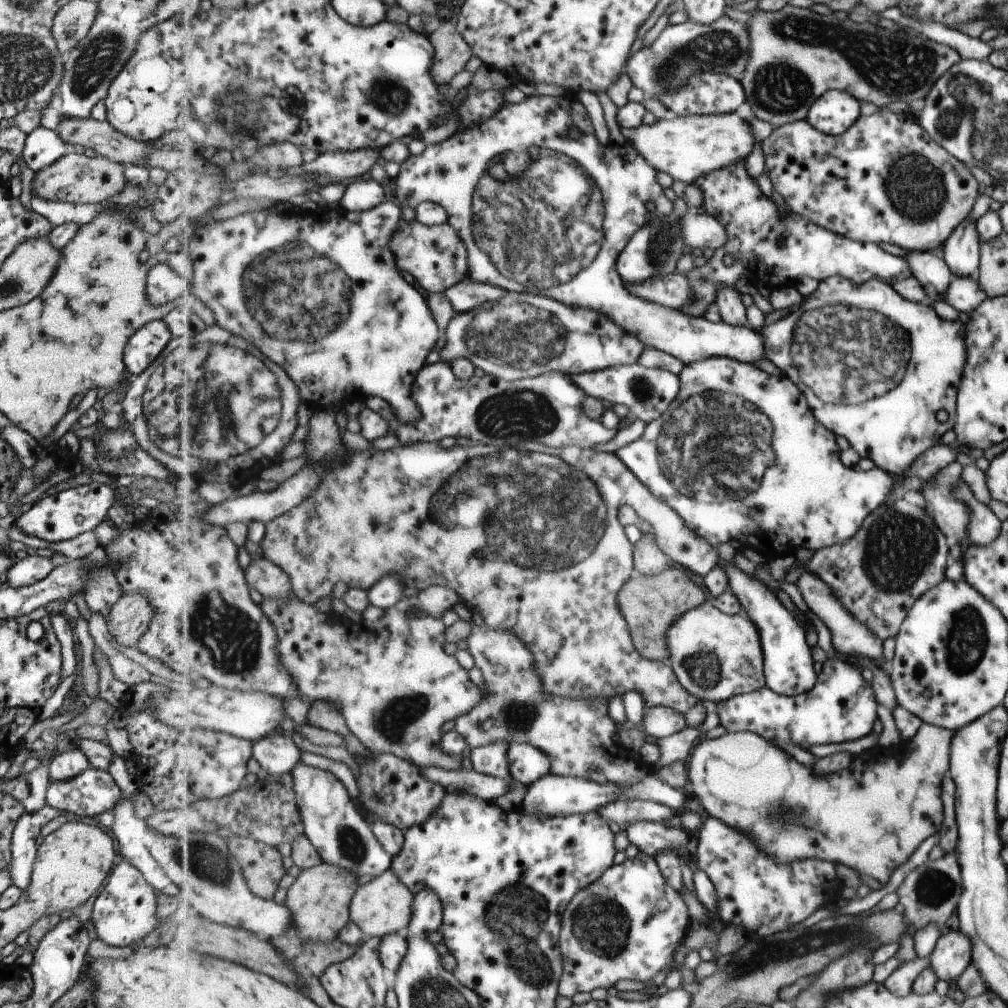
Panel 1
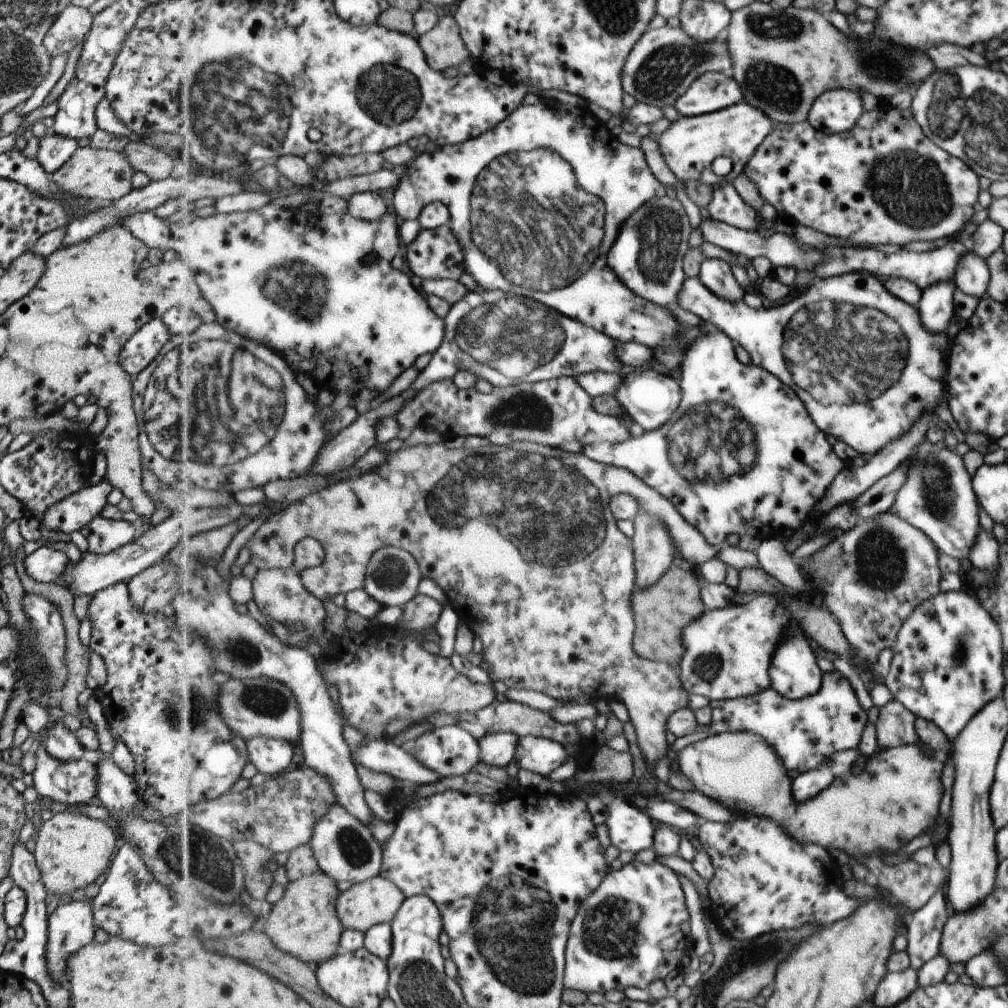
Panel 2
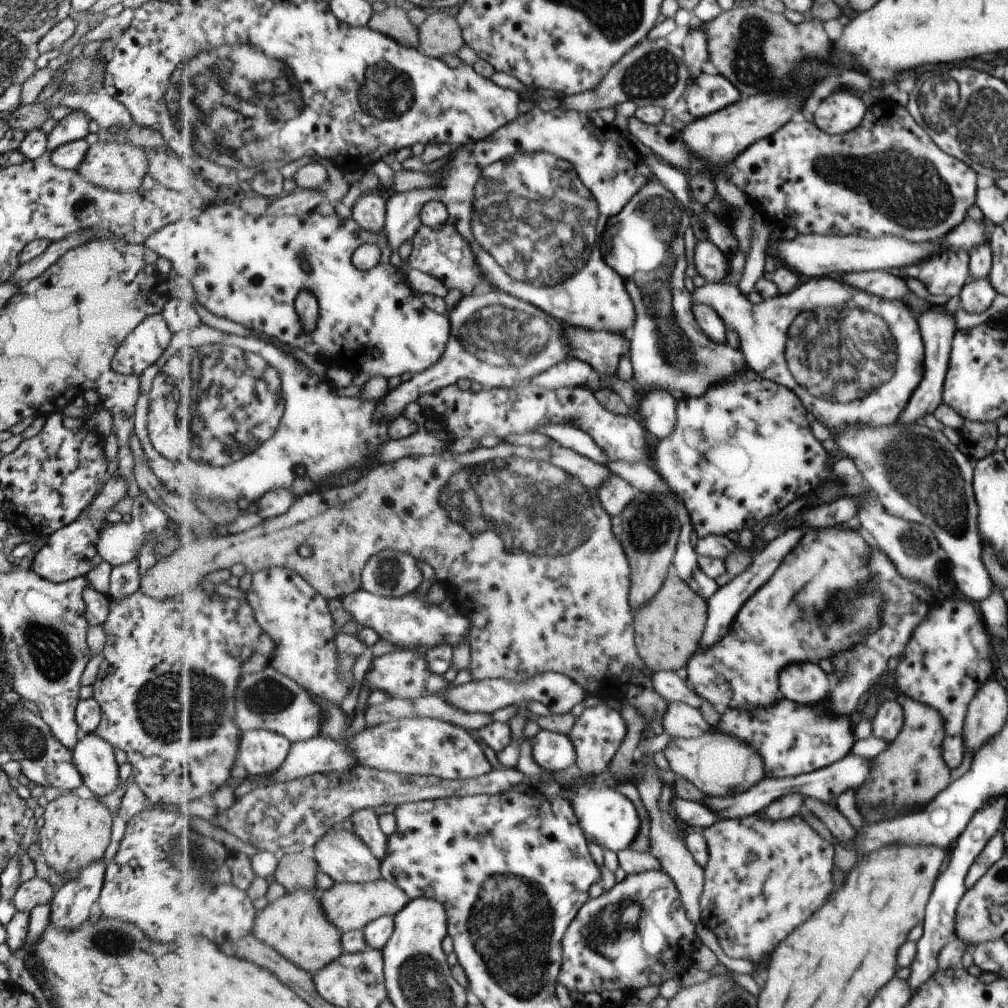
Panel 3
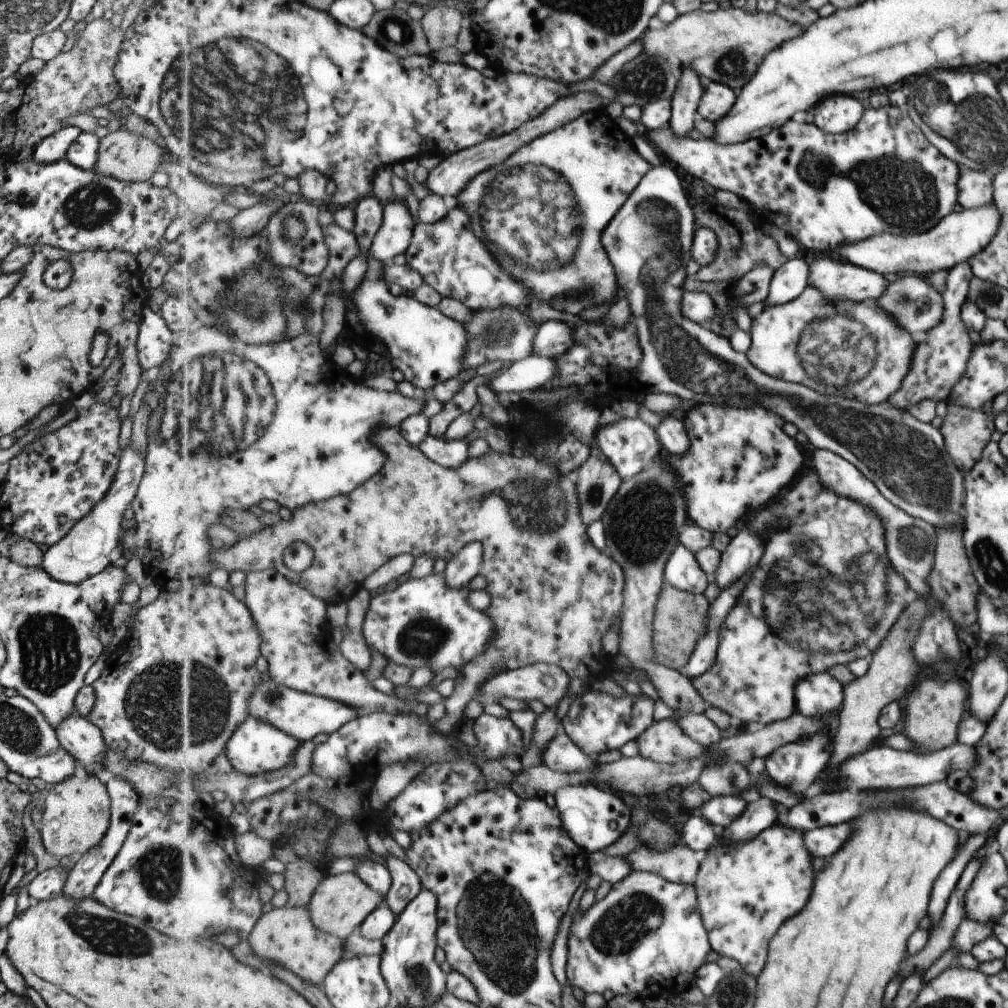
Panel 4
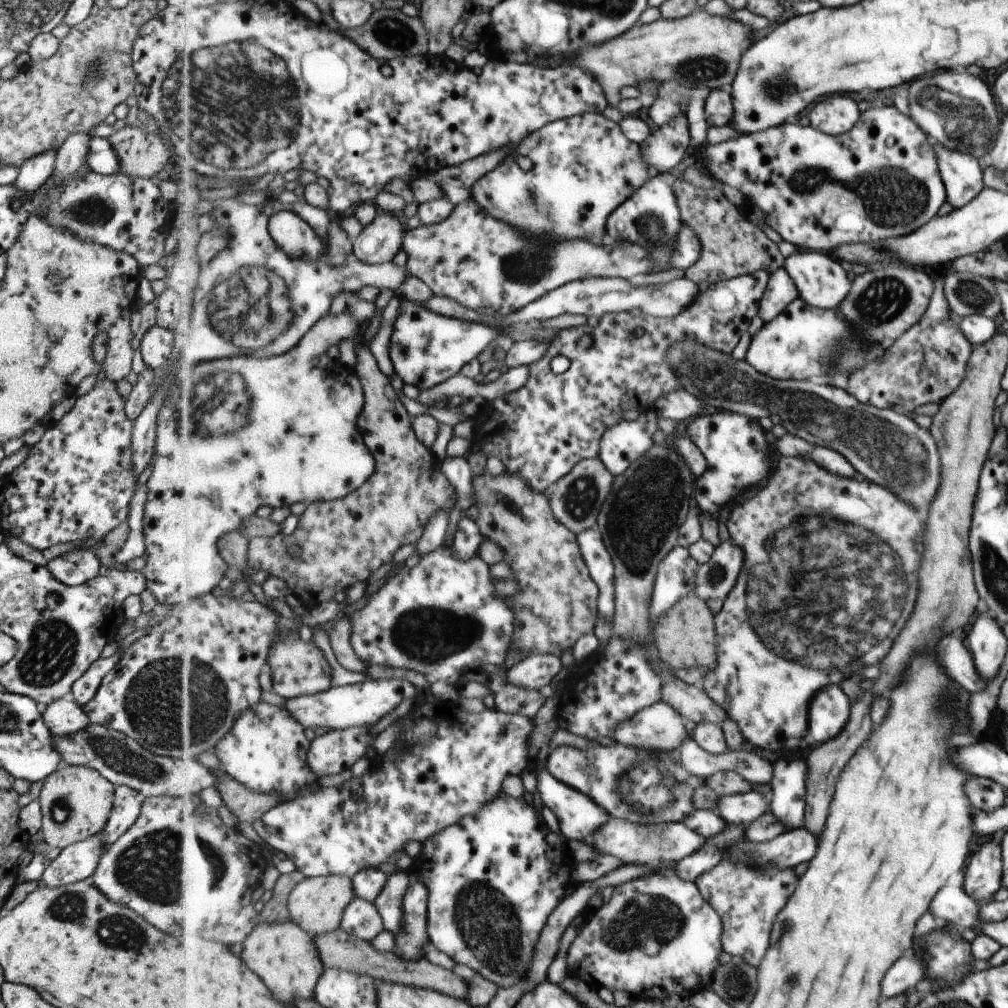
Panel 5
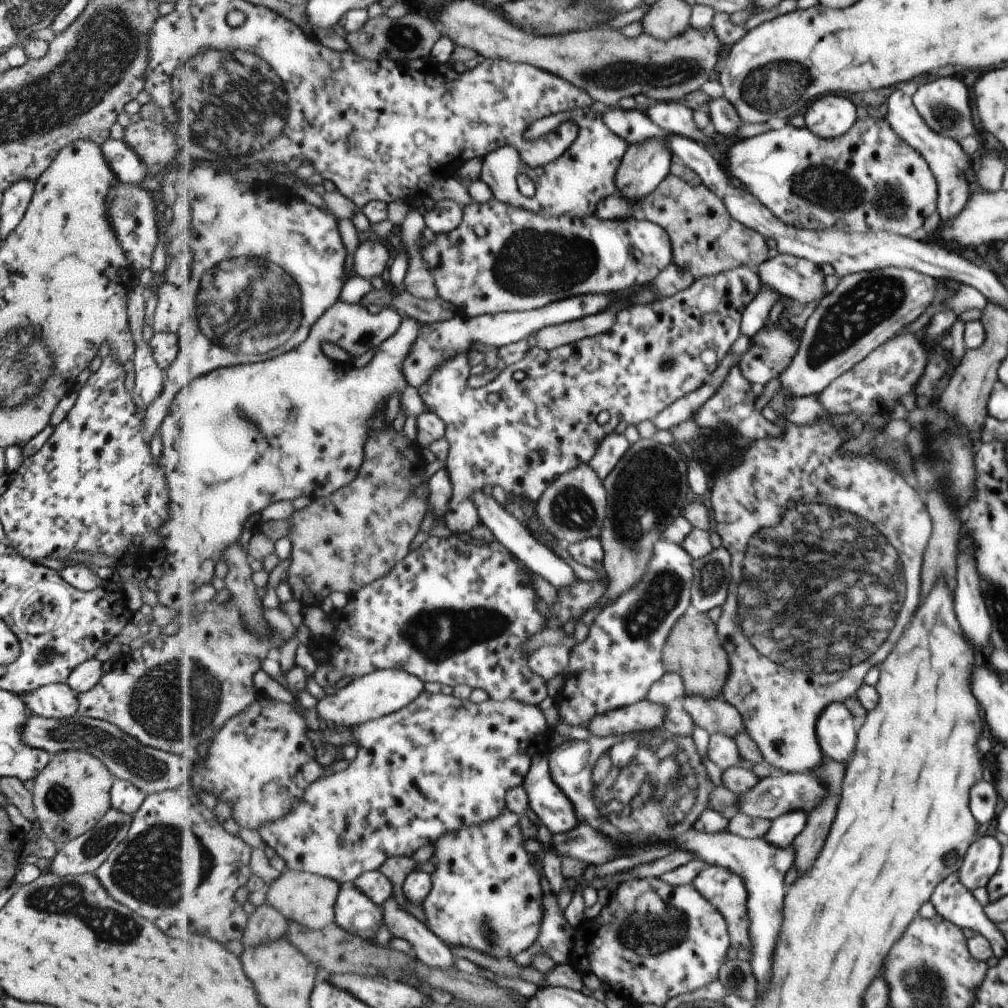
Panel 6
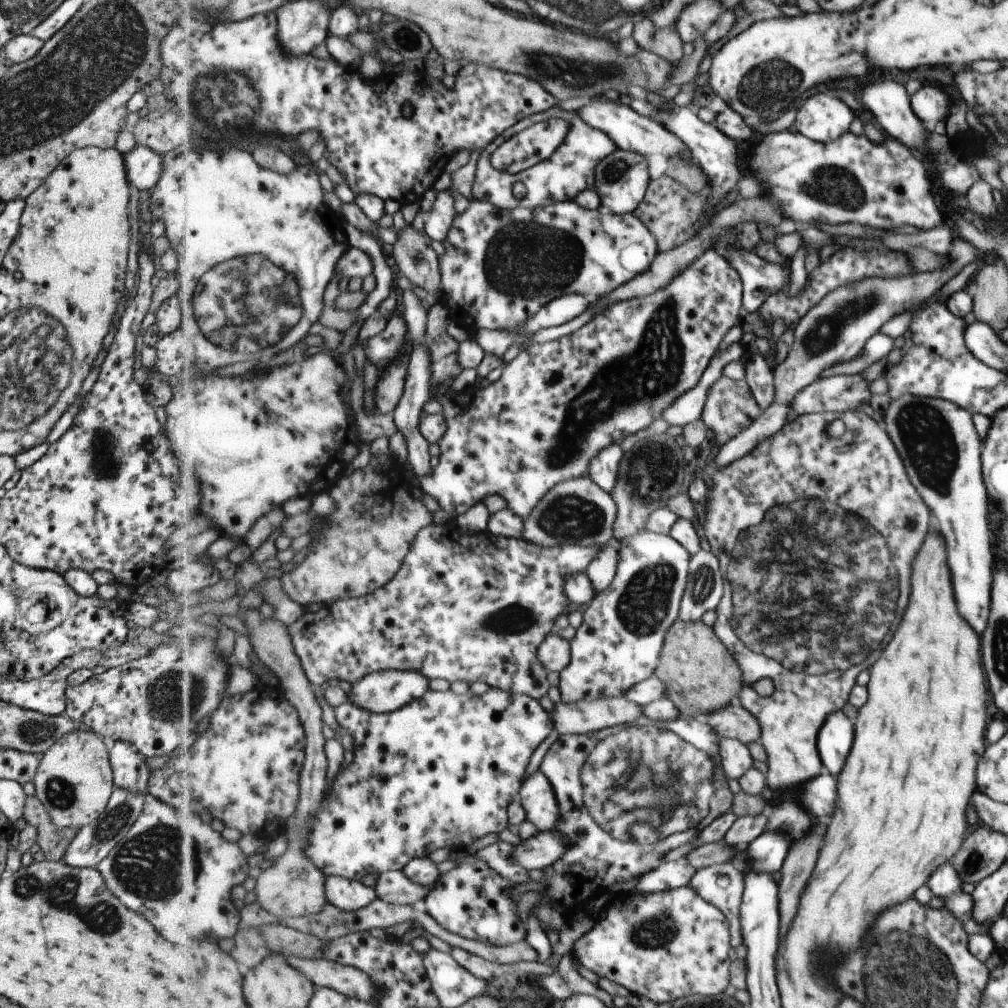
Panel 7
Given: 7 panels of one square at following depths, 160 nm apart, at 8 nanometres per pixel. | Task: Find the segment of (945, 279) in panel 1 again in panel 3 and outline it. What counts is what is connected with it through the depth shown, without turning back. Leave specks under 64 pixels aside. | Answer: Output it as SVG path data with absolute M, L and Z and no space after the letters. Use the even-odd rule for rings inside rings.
M933 305L928 309L923 309L921 314L915 316L919 322L920 336L924 343L924 376L920 380L919 386L912 392L907 406L900 412L899 422L901 425L921 424L921 419L925 415L932 414L933 410L942 402L942 384L948 363L950 342L956 330L954 328L954 316L944 311L941 306L943 305Z

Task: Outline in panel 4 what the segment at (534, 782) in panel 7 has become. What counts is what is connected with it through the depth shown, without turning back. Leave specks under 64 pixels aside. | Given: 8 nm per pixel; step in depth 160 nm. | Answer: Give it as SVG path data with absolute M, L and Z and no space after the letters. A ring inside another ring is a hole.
M596 785L566 786L555 794L555 804L560 810L565 828L581 848L590 853L604 851L628 834L631 826L631 810L621 796Z

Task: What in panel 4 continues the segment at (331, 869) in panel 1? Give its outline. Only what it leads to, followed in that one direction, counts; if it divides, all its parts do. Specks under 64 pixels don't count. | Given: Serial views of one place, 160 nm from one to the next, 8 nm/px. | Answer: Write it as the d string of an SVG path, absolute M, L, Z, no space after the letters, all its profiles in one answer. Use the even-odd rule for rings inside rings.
M283 906L265 913L251 931L249 944L254 952L273 964L287 967L310 983L324 988L327 975L343 958L345 941L322 928L312 919L310 908Z

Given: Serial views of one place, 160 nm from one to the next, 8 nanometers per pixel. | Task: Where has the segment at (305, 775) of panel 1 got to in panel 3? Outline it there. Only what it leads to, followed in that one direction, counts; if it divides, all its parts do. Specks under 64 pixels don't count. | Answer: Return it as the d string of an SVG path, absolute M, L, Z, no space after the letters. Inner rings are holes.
M335 826L321 838L311 851L318 862L319 870L335 883L368 883L382 878L381 861L373 854L369 845L353 828Z

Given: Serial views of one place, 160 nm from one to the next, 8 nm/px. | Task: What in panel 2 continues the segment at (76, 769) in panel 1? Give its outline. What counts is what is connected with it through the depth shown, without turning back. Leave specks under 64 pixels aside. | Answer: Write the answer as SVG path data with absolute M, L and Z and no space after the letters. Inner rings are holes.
M55 721L47 727L48 732L43 737L44 751L59 762L76 761L83 756L84 748L76 736L63 728L62 721Z

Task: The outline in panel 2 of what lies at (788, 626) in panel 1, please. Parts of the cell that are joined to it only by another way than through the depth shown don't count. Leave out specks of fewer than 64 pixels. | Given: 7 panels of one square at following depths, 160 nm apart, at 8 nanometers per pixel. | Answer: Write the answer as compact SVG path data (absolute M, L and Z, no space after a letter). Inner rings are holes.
M793 626L789 630L789 636L781 639L775 656L772 658L771 666L773 666L770 668L772 687L787 698L802 699L817 694L817 691L821 690L824 672L817 666L815 652L813 652L805 632L799 626Z

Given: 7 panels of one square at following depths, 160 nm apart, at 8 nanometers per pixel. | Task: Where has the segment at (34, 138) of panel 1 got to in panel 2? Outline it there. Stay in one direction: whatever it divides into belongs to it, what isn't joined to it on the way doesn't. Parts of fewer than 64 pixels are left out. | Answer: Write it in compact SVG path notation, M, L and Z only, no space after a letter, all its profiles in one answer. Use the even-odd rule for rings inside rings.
M57 133L47 134L37 139L38 149L34 159L49 176L62 165L77 148L77 141Z

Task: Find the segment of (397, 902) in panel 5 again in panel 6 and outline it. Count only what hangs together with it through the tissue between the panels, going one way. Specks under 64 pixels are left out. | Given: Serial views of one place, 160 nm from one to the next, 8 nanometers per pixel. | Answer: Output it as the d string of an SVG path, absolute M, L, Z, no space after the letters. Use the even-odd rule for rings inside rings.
M393 898L387 901L383 908L384 922L390 934L407 939L413 947L415 956L430 967L440 969L455 967L456 957L453 956L451 948L433 934L417 916L403 910Z

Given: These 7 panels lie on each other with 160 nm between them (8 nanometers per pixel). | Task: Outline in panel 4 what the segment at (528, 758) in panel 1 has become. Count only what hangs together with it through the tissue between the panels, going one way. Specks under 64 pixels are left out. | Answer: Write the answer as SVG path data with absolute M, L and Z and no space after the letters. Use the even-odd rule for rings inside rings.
M565 730L549 742L542 754L542 760L553 770L564 773L592 771L598 767L597 762Z

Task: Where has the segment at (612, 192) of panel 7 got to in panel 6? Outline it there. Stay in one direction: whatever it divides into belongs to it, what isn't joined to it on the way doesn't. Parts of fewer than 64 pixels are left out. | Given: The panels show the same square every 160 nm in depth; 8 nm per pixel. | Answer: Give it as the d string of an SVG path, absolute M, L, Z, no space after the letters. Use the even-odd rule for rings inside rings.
M663 137L631 145L618 170L620 194L635 200L651 195L670 175L673 161L670 142Z

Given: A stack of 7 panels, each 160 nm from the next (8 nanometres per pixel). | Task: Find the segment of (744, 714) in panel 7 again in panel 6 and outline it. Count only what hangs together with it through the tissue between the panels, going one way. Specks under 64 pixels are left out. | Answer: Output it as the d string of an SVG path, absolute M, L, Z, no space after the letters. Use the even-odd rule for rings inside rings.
M685 694L683 698L680 698L678 705L683 707L694 718L695 724L705 729L709 735L723 733L734 738L735 735L746 731L744 716L740 710L721 696L707 698L701 695Z

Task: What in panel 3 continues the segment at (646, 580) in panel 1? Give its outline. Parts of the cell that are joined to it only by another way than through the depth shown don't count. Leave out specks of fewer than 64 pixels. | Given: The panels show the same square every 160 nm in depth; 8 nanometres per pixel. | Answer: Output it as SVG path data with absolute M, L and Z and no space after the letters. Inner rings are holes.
M673 570L655 598L635 611L635 615L637 648L651 670L675 671L686 668L688 660L700 654L708 622L708 600Z

